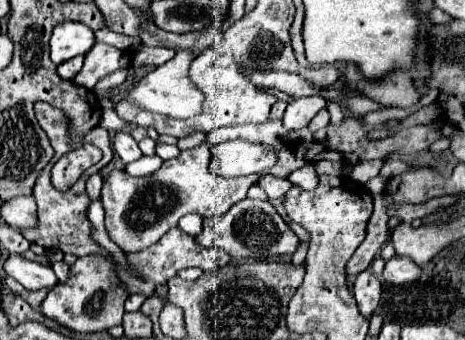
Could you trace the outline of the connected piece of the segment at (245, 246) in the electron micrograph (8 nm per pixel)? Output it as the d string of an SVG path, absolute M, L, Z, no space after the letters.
M243 199L233 205L227 213L211 219L203 219L203 231L195 237L201 247L223 249L233 261L241 259L271 259L293 255L299 249L301 239L289 229L289 225L279 217L269 201Z

